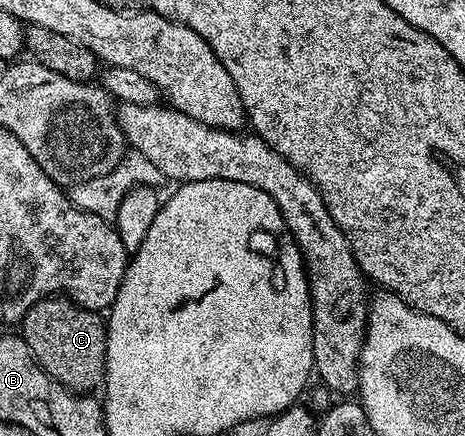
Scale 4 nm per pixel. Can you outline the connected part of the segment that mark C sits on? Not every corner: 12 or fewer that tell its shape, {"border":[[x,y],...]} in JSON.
{"border":[[63,296],[20,321],[34,360],[75,394],[103,383],[103,317]]}

